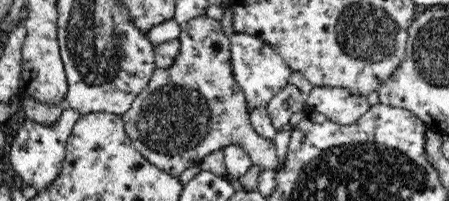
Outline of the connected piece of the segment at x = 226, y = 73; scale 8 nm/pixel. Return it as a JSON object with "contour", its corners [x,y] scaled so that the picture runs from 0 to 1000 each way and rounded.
{"contour":[[[461,80],[425,95],[403,124],[399,199],[401,264],[392,313],[370,343],[350,343],[327,433],[303,473],[290,547],[272,572],[278,647],[298,736],[347,836],[396,881],[414,836],[441,826],[461,766],[497,746],[512,711],[539,711],[563,816],[610,856],[617,836],[610,706],[592,701],[557,632],[543,463],[517,363],[512,189],[499,174],[490,109]]]}

